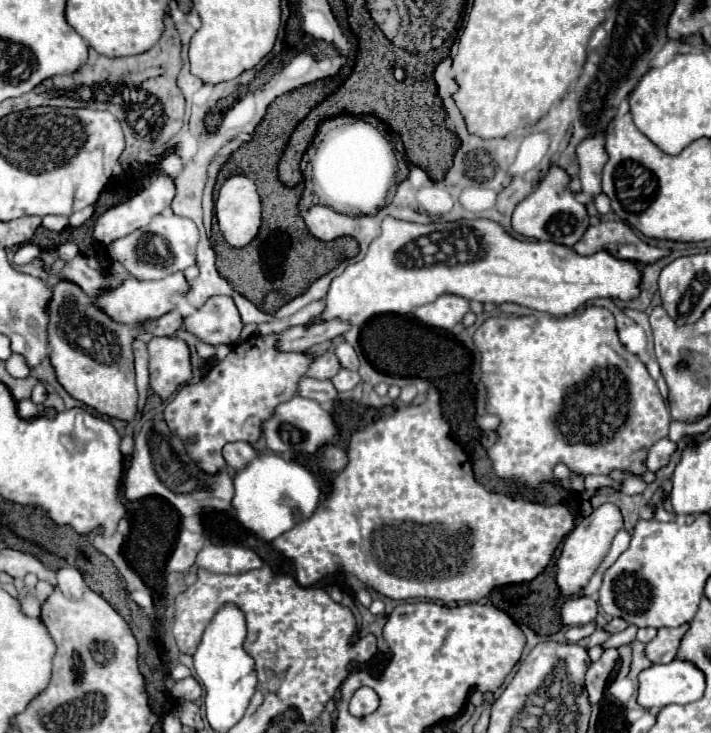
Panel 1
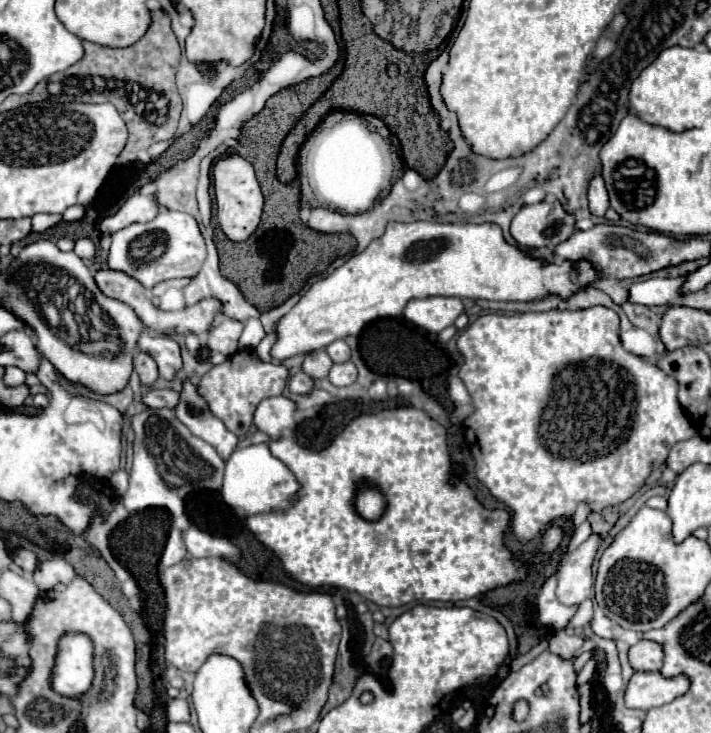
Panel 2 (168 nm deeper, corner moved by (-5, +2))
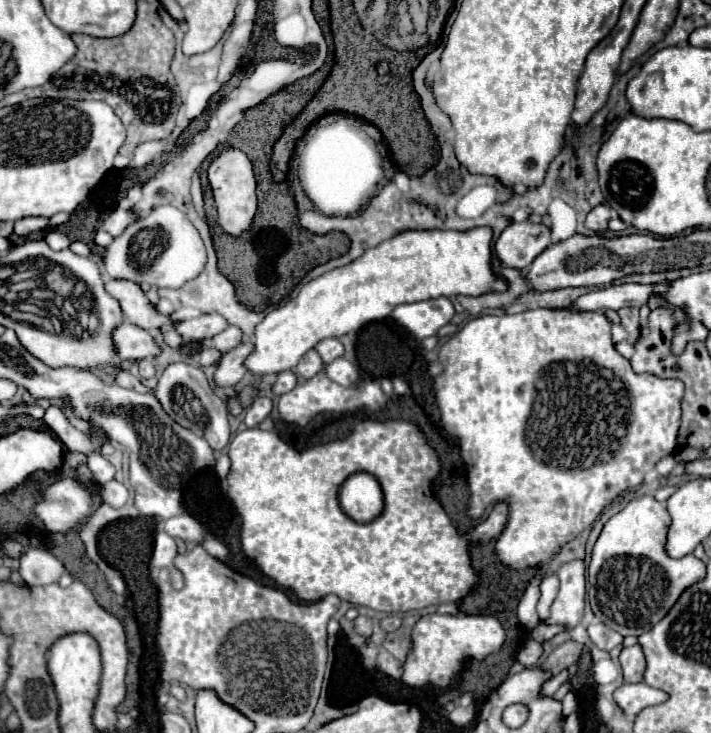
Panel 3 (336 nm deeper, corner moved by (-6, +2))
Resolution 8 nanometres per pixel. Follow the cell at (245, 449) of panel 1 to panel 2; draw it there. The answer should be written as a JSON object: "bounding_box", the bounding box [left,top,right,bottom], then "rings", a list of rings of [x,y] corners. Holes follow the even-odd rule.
{"bounding_box":[174,380,238,460],"rings":[[[182,380],[180,400],[174,408],[176,418],[198,438],[212,444],[216,452],[226,460],[238,444],[236,434],[226,430],[224,422],[210,414],[208,402],[198,394],[198,386],[190,380]]]}

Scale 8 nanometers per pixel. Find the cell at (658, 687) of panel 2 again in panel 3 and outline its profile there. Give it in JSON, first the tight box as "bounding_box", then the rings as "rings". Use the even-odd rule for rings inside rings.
{"bounding_box":[615,682,669,716],"rings":[[[635,682],[635,684],[623,684],[615,690],[615,702],[627,716],[637,716],[643,708],[661,704],[669,698],[667,692],[657,690],[645,682]]]}

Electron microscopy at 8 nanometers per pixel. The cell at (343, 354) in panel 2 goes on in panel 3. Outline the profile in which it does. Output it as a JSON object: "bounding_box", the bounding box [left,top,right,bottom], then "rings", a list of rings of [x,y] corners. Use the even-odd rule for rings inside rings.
{"bounding_box":[315,338,345,364],"rings":[[[327,338],[327,340],[319,342],[319,344],[315,346],[315,350],[319,352],[319,356],[323,358],[323,362],[325,362],[325,364],[333,362],[335,358],[341,358],[341,356],[343,356],[343,352],[345,352],[343,344],[341,344],[337,338]]]}

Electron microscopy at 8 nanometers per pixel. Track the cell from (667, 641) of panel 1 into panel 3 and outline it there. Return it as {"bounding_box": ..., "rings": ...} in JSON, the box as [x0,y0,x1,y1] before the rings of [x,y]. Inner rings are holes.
{"bounding_box":[619,644,647,682],"rings":[[[635,644],[631,648],[623,648],[619,662],[623,668],[625,682],[641,682],[643,680],[643,674],[647,670],[647,660],[645,660],[643,648],[639,644]]]}

